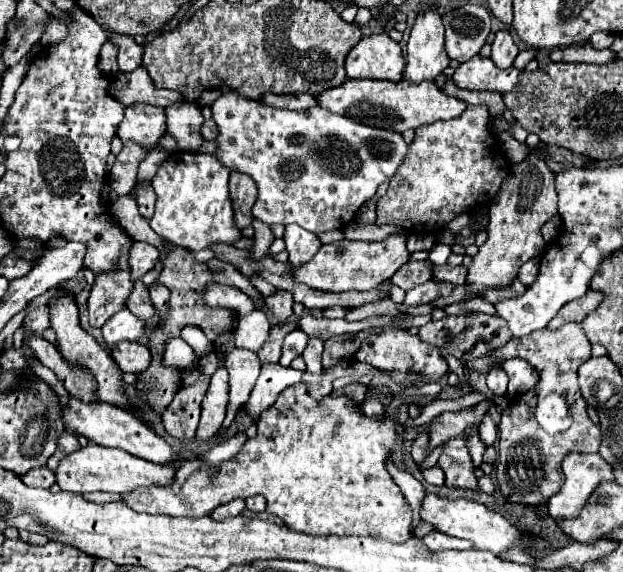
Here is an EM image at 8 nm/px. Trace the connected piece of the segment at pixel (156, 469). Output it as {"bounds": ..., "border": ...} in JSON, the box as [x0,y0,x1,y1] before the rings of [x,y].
{"bounds":[55,444,197,494],"border":[[[87,444],[85,448],[67,454],[55,474],[57,474],[57,484],[61,490],[67,492],[75,492],[75,494],[83,494],[83,492],[93,492],[93,490],[103,490],[103,492],[133,492],[137,488],[165,488],[171,486],[175,482],[175,472],[177,468],[187,462],[187,460],[197,460],[197,452],[183,448],[181,452],[177,452],[177,460],[169,462],[169,464],[155,464],[155,462],[147,462],[139,456],[133,456],[125,450],[119,448],[105,448],[105,446],[95,446],[95,444]]]}

